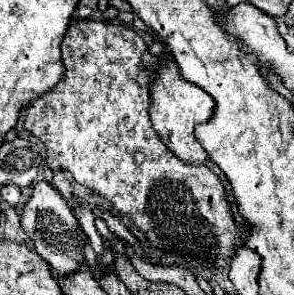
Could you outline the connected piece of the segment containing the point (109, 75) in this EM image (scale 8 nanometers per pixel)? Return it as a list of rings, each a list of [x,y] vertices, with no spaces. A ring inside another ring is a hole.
[[[77,21],[75,25],[71,25],[67,29],[67,35],[61,43],[61,57],[63,57],[63,65],[65,65],[65,75],[63,79],[53,87],[49,89],[45,95],[37,97],[29,109],[27,109],[27,119],[25,119],[25,129],[29,129],[33,135],[37,135],[39,139],[43,139],[45,147],[47,147],[47,167],[51,167],[53,171],[69,171],[73,175],[73,179],[77,183],[81,183],[83,187],[87,187],[91,193],[107,199],[115,211],[119,211],[121,215],[127,215],[133,225],[147,237],[147,243],[155,249],[161,249],[161,251],[167,251],[167,253],[175,253],[179,257],[183,257],[183,267],[187,271],[191,271],[195,277],[203,277],[203,279],[209,279],[217,273],[221,273],[229,259],[233,257],[233,253],[245,245],[247,241],[247,235],[249,235],[249,227],[245,223],[237,223],[235,217],[233,217],[233,211],[231,211],[231,203],[227,199],[227,193],[225,193],[225,187],[221,185],[219,177],[209,169],[209,167],[203,167],[203,165],[187,165],[183,163],[181,159],[177,159],[171,151],[167,151],[165,143],[161,143],[159,135],[153,131],[151,127],[151,117],[149,117],[149,105],[151,105],[151,93],[149,93],[149,85],[151,85],[151,69],[143,67],[141,65],[141,55],[147,51],[147,45],[145,41],[131,29],[131,27],[125,27],[125,25],[115,25],[115,23],[107,23],[107,21]]]

